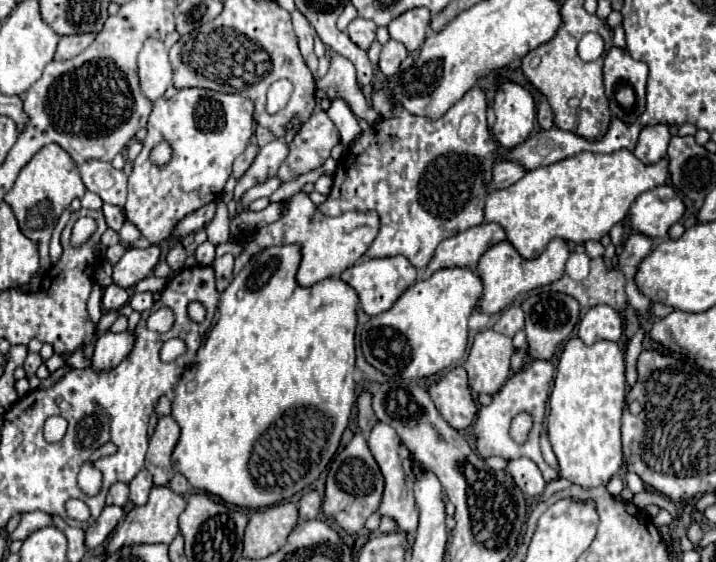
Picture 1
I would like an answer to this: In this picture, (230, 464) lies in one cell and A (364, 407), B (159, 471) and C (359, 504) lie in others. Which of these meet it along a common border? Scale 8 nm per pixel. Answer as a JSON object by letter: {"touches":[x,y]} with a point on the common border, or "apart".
{"A":{"touches":[356,400]},"B":{"touches":[176,443]},"C":{"touches":[329,462]}}

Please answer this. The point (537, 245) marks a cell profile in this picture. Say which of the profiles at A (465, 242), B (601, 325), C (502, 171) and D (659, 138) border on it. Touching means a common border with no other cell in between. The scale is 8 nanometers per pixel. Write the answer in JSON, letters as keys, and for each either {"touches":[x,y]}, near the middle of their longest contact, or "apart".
{"A":{"touches":[499,225]},"B":"apart","C":{"touches":[510,185]},"D":{"touches":[644,161]}}

